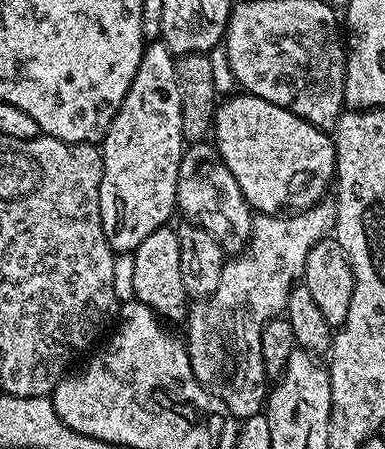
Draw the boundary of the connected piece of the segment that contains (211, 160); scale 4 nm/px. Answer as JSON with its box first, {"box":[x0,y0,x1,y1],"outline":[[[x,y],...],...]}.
{"box":[175,142,252,253],"outline":[[[210,142],[193,143],[184,150],[183,160],[177,173],[175,201],[181,215],[183,211],[184,216],[182,218],[186,222],[194,223],[210,233],[222,245],[224,252],[238,253],[246,247],[247,238],[251,235],[252,209],[245,201],[237,181],[233,181],[233,173],[229,173],[229,169],[225,166],[223,160],[219,158],[219,151]]]}

